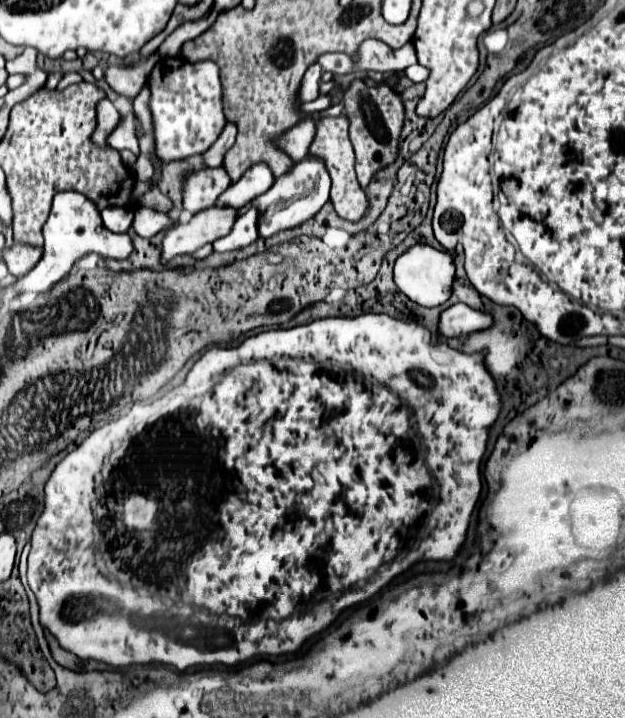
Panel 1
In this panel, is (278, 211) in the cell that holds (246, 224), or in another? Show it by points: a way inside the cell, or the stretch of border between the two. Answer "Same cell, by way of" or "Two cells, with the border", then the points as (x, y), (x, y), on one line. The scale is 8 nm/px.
Two cells, with the border (239, 215), (244, 214), (250, 207), (256, 207), (260, 214), (260, 216), (258, 217), (258, 231), (260, 237)

